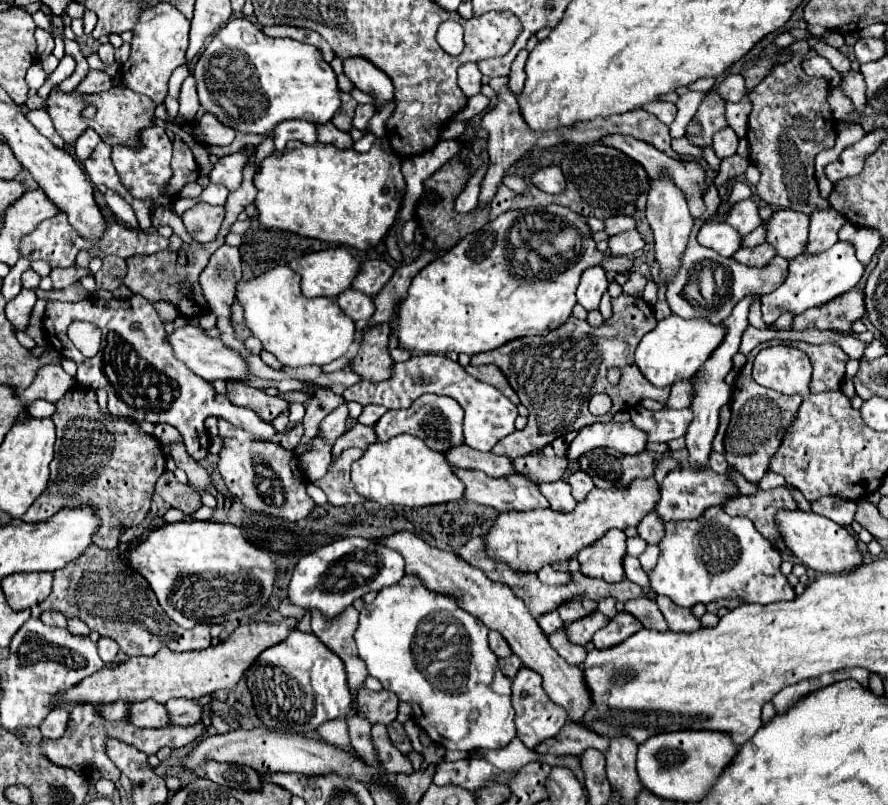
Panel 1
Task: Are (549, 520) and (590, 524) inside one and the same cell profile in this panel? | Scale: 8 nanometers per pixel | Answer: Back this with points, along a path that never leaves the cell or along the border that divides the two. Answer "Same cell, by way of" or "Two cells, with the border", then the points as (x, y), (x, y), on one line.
Same cell, by way of (562, 533)

